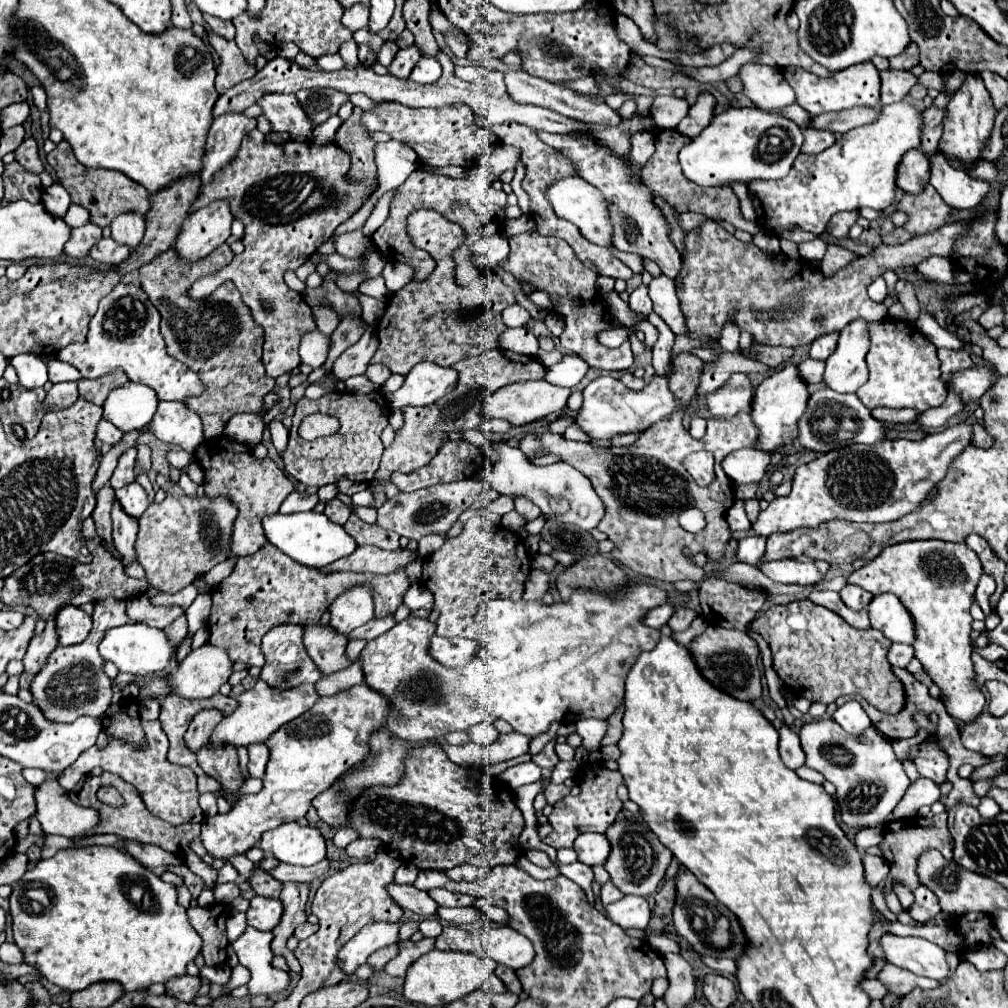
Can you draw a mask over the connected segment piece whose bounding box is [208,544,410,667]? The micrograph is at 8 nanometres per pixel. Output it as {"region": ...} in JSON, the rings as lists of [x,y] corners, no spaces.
{"region":[[[266,544],[264,550],[238,558],[230,576],[226,576],[212,590],[212,612],[208,618],[210,644],[220,646],[228,652],[232,662],[242,662],[248,666],[263,667],[265,658],[261,651],[262,636],[276,624],[318,624],[320,617],[328,610],[336,596],[354,584],[372,582],[374,588],[374,618],[386,618],[398,610],[402,596],[410,582],[404,570],[392,574],[330,572],[322,574],[318,570],[308,570],[298,562],[292,562],[286,554]]]}

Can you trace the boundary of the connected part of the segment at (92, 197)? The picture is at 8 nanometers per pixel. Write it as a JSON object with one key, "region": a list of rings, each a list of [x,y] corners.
{"region":[[[64,140],[48,154],[48,164],[56,170],[58,180],[68,190],[72,202],[84,206],[90,212],[90,220],[94,224],[98,224],[100,228],[110,226],[116,216],[126,214],[126,212],[136,212],[136,214],[140,214],[144,218],[150,212],[150,196],[152,196],[152,192],[148,192],[142,184],[130,180],[128,176],[124,176],[124,174],[120,174],[116,170],[82,166],[76,160],[76,156],[72,154],[72,146],[68,146],[68,142],[64,142]]]}

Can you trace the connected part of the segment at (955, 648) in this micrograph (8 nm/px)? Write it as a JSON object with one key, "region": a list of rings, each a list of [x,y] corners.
{"region":[[[918,540],[902,542],[884,548],[872,562],[854,570],[848,582],[862,586],[864,590],[892,592],[916,618],[916,658],[924,664],[928,676],[942,688],[946,696],[946,710],[958,722],[970,722],[980,708],[984,708],[984,694],[974,686],[972,676],[972,616],[970,606],[982,574],[980,560],[966,544],[942,542],[942,540]]]}

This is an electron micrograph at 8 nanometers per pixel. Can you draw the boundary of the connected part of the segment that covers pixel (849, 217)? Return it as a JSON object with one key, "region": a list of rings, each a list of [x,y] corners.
{"region":[[[850,210],[850,212],[840,212],[832,216],[832,222],[828,222],[828,232],[832,236],[848,236],[848,230],[852,224],[856,224],[856,220],[860,218],[858,210]]]}

